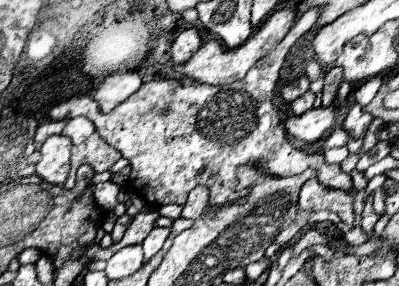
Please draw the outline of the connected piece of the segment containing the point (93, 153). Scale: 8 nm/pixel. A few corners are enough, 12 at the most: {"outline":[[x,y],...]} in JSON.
{"outline":[[97,132],[73,146],[71,172],[65,188],[75,186],[81,164],[95,172],[111,170],[121,152]]}

